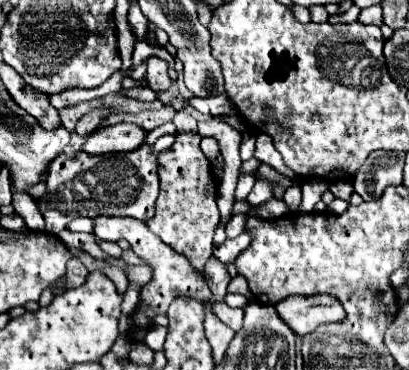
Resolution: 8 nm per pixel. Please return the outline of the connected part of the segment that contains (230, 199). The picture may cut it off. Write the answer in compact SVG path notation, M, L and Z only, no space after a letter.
M206 120L206 122L198 122L198 132L200 136L214 136L220 144L220 150L224 154L224 176L220 182L220 190L218 190L218 210L220 210L220 224L216 228L214 234L214 244L220 246L226 240L226 224L232 218L232 206L234 206L234 190L236 190L236 182L240 176L240 142L242 142L242 134L218 120Z

